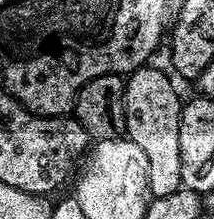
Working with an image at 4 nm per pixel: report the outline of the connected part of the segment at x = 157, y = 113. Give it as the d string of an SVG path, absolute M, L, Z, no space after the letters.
M144 65L125 79L126 138L145 153L148 161L149 189L154 197L165 197L183 186L181 181L181 141L179 140L179 112L181 98L163 71Z

